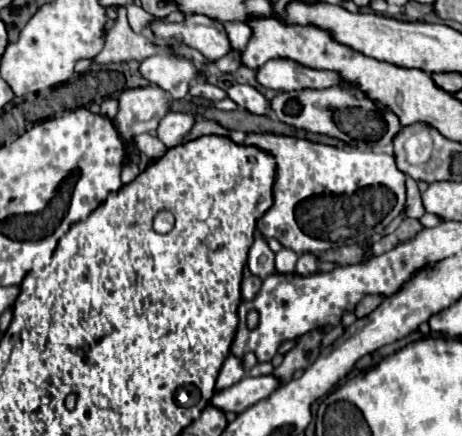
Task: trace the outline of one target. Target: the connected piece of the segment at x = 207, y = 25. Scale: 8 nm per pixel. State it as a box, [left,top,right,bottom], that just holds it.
[152,16,230,60]

